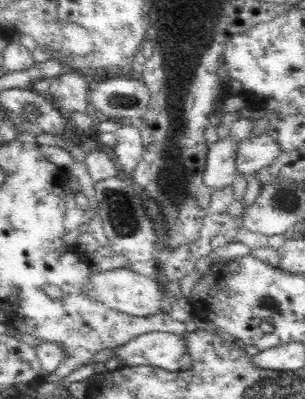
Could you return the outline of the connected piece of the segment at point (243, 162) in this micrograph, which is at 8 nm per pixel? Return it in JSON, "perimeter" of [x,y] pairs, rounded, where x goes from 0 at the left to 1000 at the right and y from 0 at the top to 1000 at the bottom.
{"perimeter":[[[882,336],[816,343],[777,363],[770,383],[777,431],[800,439],[843,436],[866,419],[889,414],[915,383],[921,383],[915,356],[882,343]]]}

